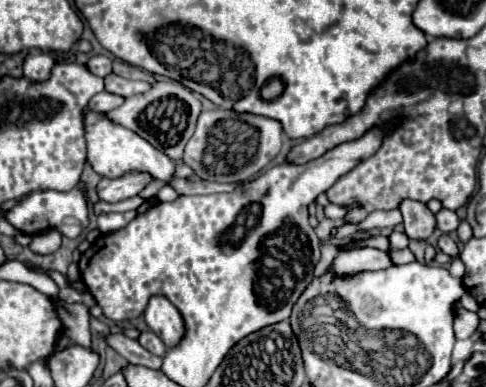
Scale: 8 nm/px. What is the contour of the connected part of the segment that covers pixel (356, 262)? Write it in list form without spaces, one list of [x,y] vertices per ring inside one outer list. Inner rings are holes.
[[[367,246],[367,248],[353,248],[353,250],[341,252],[329,270],[341,276],[347,276],[347,274],[353,276],[363,270],[383,270],[389,266],[393,266],[393,260],[387,252]]]

